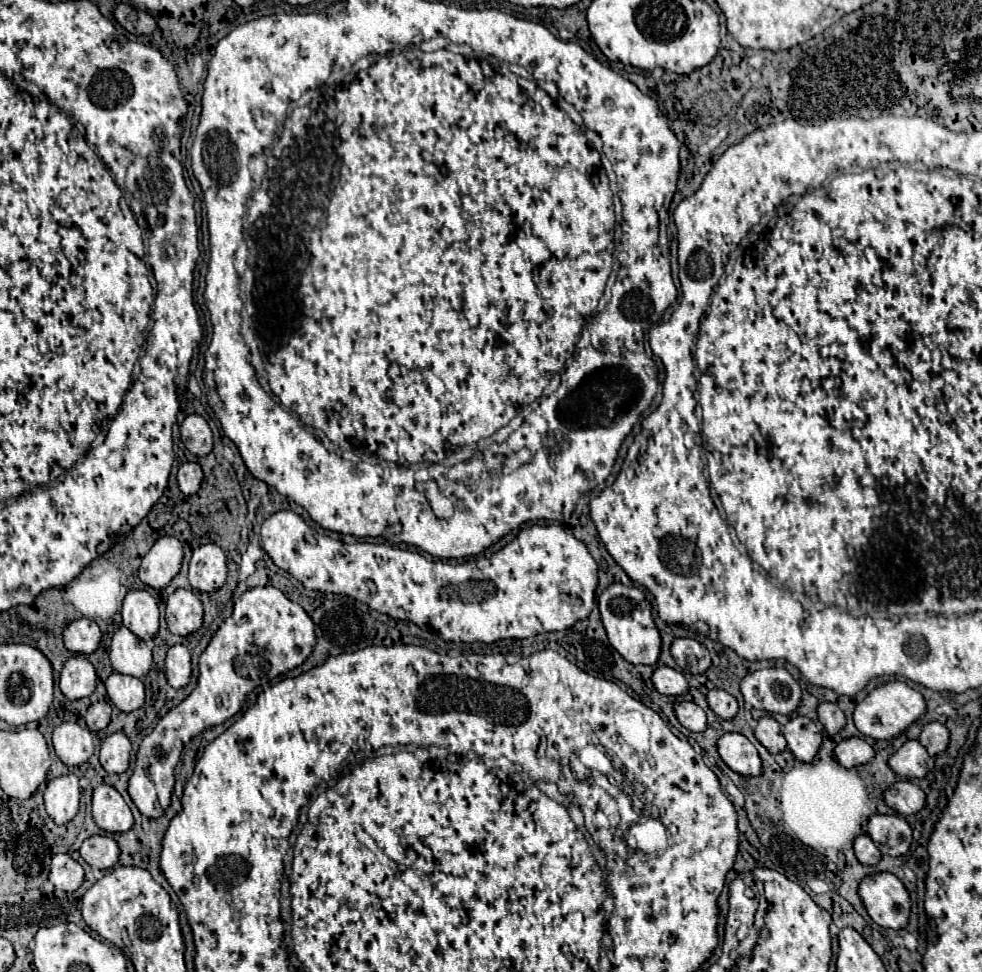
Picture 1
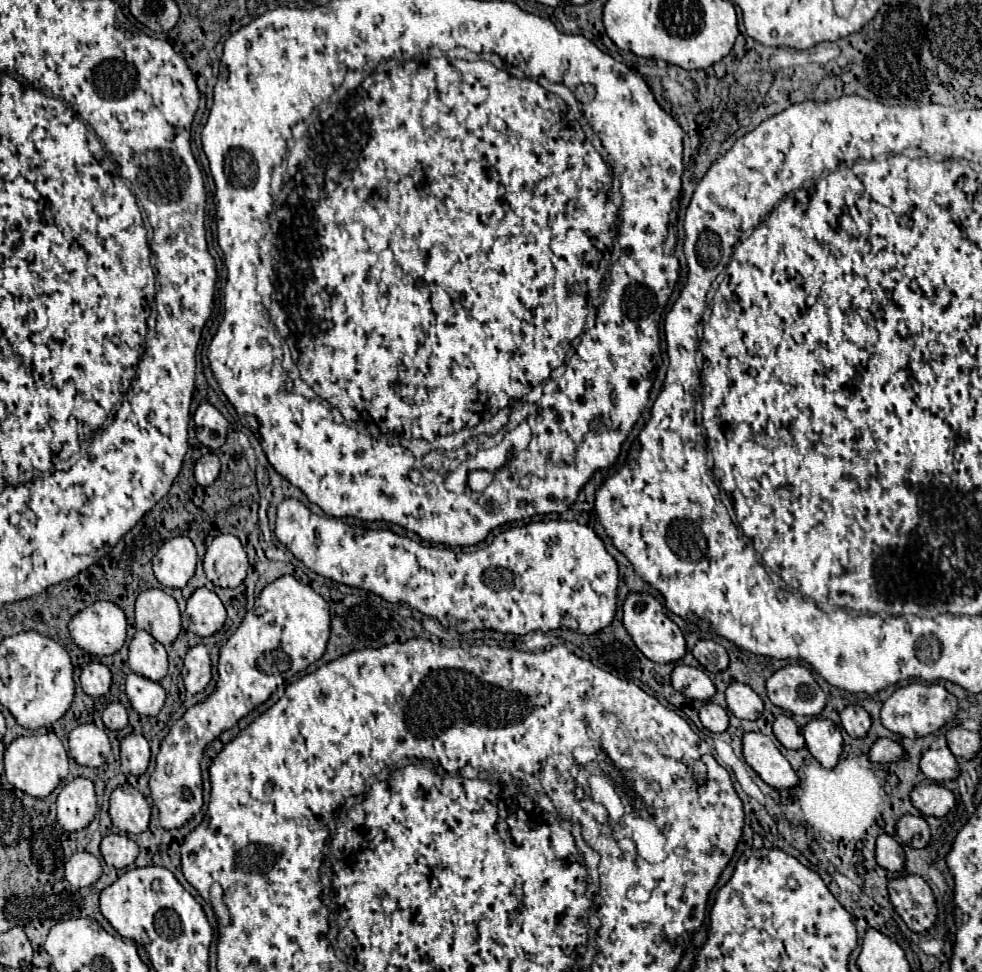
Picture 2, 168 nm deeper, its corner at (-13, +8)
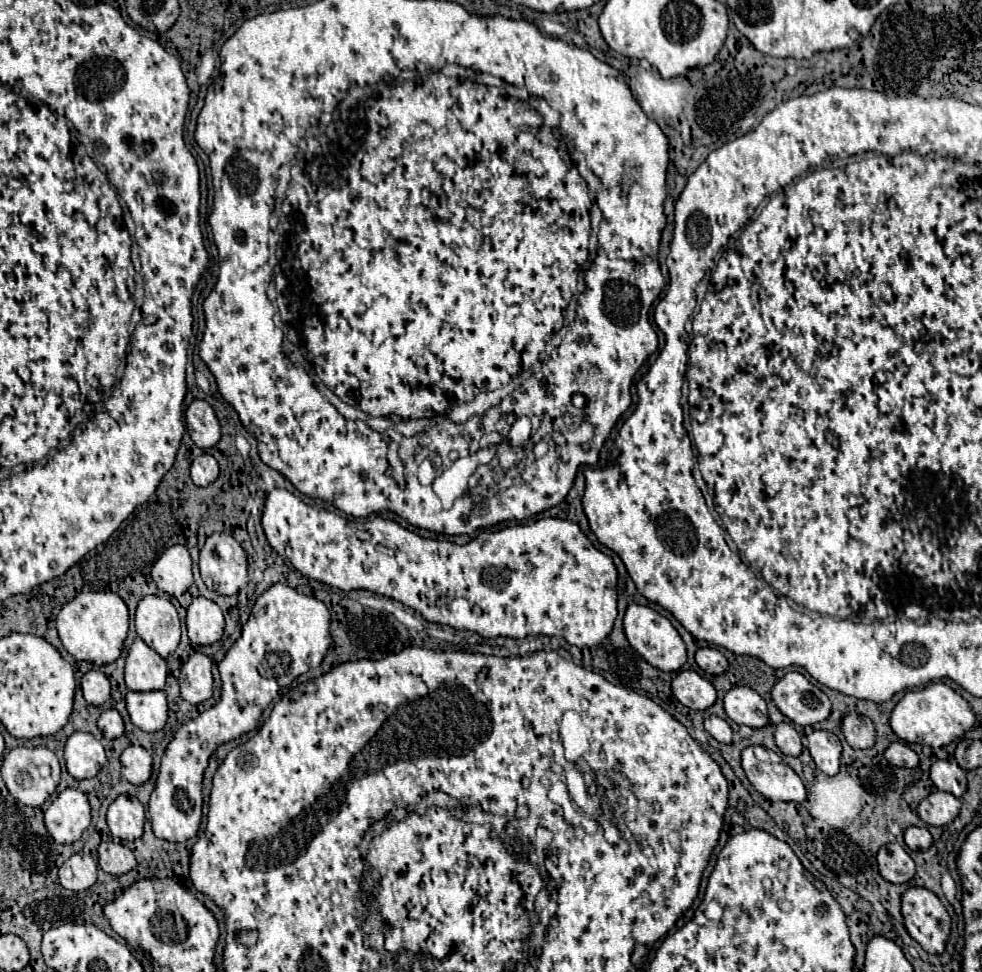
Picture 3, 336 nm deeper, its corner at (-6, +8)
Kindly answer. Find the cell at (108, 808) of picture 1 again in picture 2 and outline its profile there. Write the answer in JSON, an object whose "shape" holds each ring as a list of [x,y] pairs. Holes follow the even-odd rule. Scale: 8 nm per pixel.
{"shape":[[[120,785],[110,795],[112,823],[126,833],[142,833],[150,823],[150,805],[132,785]]]}

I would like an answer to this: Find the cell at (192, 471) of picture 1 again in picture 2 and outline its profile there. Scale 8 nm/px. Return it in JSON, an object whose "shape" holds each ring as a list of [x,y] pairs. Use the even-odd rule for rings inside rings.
{"shape":[[[208,453],[208,455],[202,455],[196,465],[194,465],[194,477],[196,477],[196,483],[202,485],[202,487],[208,487],[214,483],[214,479],[218,477],[220,473],[220,463],[218,463],[218,457],[214,453]]]}

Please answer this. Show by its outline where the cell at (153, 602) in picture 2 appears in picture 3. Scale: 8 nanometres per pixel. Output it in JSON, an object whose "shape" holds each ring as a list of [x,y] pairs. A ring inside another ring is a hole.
{"shape":[[[155,595],[143,597],[135,613],[137,635],[161,657],[175,653],[181,639],[181,621],[177,609]]]}

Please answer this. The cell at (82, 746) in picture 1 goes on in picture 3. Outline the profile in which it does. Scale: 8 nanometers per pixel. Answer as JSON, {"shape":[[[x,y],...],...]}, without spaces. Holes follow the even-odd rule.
{"shape":[[[73,733],[65,743],[65,765],[75,779],[93,779],[105,765],[105,751],[91,733]]]}

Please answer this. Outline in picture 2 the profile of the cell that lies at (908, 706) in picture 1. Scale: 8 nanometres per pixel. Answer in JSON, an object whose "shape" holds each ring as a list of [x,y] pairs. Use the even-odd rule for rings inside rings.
{"shape":[[[910,683],[896,689],[882,705],[880,719],[882,725],[902,737],[924,737],[938,731],[942,725],[954,719],[956,715],[956,697],[948,693],[942,685],[936,683]]]}

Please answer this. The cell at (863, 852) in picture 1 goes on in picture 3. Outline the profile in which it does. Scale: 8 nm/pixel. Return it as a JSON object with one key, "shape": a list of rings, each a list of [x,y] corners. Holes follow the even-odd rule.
{"shape":[[[885,845],[877,855],[879,873],[889,883],[907,883],[915,877],[915,861],[901,845]]]}

